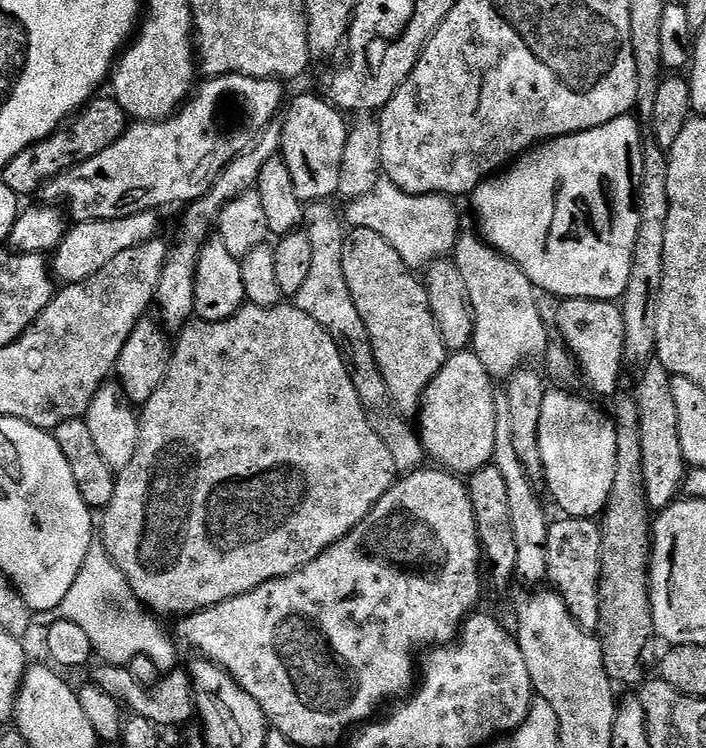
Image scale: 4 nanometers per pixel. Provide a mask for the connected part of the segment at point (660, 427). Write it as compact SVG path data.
M653 362L642 369L641 376L644 377L640 385L634 388L634 395L642 430L642 476L648 507L659 510L668 508L681 495L690 465L682 454L682 438L678 438L678 405L674 403L672 373L667 372L660 363Z

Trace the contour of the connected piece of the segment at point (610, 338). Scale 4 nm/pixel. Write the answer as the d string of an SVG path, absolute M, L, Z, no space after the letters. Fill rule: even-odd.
M565 300L559 301L560 309L556 312L556 328L560 331L564 348L571 353L579 375L588 379L588 384L600 396L611 398L621 387L620 375L626 372L624 362L624 343L626 326L620 313L620 304L611 300Z

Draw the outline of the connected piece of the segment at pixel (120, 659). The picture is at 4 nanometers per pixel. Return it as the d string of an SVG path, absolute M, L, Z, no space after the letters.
M94 542L90 546L86 562L82 562L82 570L78 570L78 578L74 578L74 586L70 586L70 594L66 594L58 612L63 619L74 620L86 630L93 653L97 657L101 656L101 661L126 666L132 658L146 655L161 673L173 671L177 667L175 642L156 621L159 619L155 615L149 614L129 599L129 592L128 580L110 558L106 546L102 542Z

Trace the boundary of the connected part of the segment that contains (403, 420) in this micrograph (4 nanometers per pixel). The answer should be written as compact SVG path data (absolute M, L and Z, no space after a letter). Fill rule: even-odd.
M312 202L307 205L303 227L310 238L310 246L314 249L314 258L310 265L310 275L302 290L298 290L294 304L313 316L334 338L338 350L344 355L348 373L358 390L358 398L362 402L366 418L370 426L374 426L374 434L378 434L378 438L386 442L397 469L404 474L415 472L425 463L424 446L413 421L394 406L394 398L390 398L390 386L386 386L386 378L382 376L382 370L378 368L378 362L374 358L374 346L370 346L366 322L362 314L358 314L354 298L350 298L350 286L346 286L346 274L342 274L346 224L341 213L335 212L332 206L328 202Z

